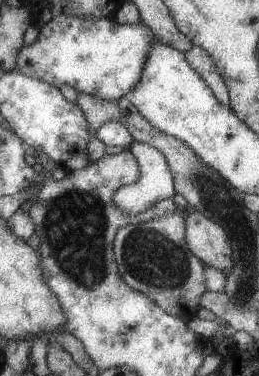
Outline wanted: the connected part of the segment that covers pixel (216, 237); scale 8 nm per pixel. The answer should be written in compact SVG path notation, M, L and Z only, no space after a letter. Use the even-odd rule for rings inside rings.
M186 208L185 241L204 266L226 275L234 265L232 245L221 225Z

